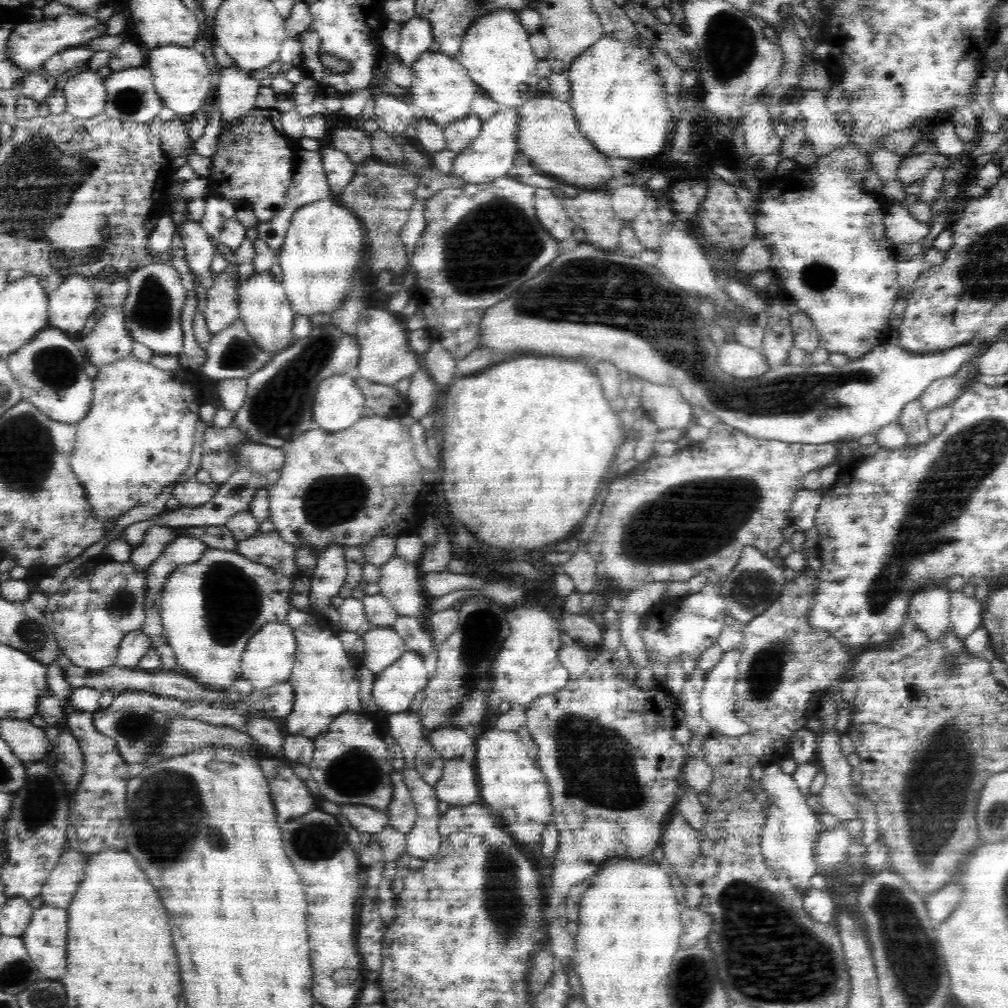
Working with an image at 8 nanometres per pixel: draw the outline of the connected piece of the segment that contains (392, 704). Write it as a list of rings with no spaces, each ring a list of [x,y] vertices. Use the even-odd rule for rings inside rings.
[[[416,652],[405,654],[376,676],[372,697],[383,715],[409,710],[414,696],[428,684],[426,660]]]

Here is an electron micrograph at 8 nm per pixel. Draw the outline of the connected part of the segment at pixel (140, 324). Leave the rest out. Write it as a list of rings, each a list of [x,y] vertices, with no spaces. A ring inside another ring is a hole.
[[[151,263],[135,268],[128,276],[129,293],[124,302],[126,327],[136,342],[150,348],[154,354],[179,356],[182,352],[182,306],[186,300],[186,289],[176,269],[167,263]]]

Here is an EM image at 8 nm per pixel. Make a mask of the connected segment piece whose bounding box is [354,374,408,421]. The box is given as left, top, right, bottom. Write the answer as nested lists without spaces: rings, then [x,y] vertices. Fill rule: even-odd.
[[[358,374],[354,379],[364,393],[365,406],[374,411],[374,416],[400,421],[408,415],[407,397],[400,395],[395,386],[370,382]]]

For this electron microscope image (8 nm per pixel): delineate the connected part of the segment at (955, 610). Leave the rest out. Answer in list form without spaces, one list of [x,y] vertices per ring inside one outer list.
[[[962,591],[949,592],[950,628],[958,638],[964,640],[973,630],[982,627],[983,603]]]

